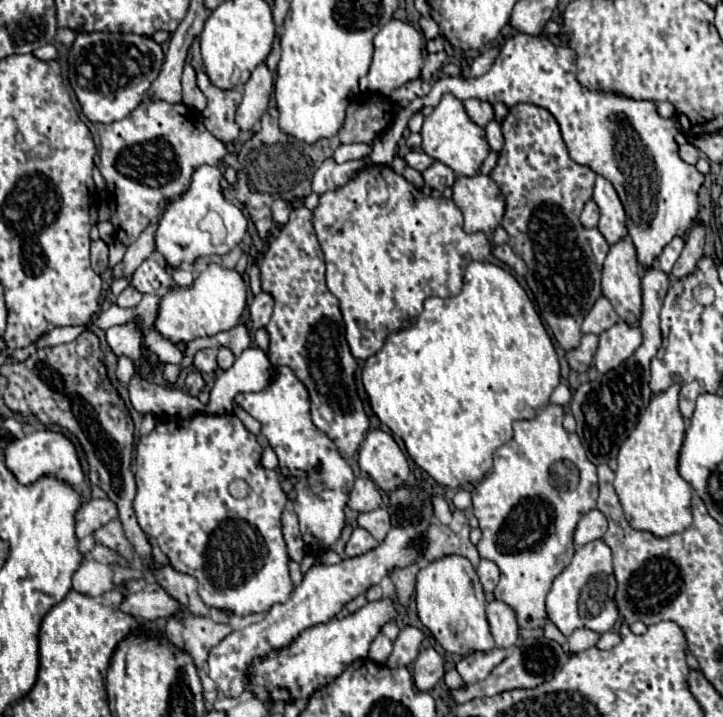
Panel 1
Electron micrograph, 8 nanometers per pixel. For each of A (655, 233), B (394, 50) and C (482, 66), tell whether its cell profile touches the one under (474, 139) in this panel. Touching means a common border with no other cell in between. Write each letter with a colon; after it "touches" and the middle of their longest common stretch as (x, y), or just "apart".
A: touches (451, 94)
B: apart
C: apart

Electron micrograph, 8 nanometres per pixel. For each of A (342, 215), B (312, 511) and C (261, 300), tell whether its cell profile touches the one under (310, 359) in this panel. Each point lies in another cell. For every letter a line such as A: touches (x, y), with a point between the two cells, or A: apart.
A: touches (329, 289)
B: touches (310, 408)
C: touches (272, 308)

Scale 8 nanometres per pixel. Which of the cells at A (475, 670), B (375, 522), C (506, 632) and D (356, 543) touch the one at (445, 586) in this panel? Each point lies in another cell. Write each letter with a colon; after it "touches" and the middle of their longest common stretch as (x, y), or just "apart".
A: touches (478, 650)
B: apart
C: touches (489, 625)
D: apart

